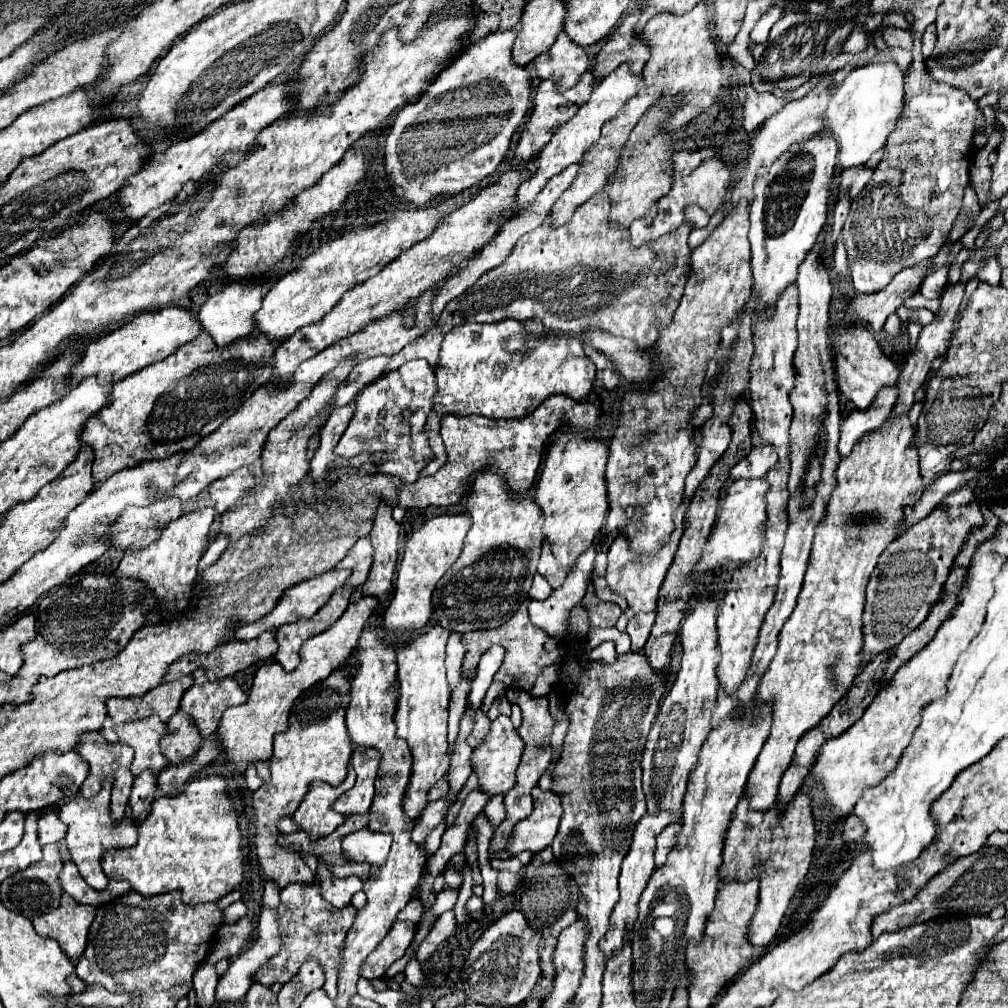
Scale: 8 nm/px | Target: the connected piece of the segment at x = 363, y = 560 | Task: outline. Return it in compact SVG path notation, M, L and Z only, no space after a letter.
M361 537L355 543L355 549L351 549L351 553L347 553L347 557L337 563L337 569L349 569L351 577L347 581L349 587L359 587L365 583L367 575L369 575L369 567L371 567L371 541L369 537Z

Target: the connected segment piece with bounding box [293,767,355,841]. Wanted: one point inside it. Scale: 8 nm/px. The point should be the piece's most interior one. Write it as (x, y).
(314, 816)

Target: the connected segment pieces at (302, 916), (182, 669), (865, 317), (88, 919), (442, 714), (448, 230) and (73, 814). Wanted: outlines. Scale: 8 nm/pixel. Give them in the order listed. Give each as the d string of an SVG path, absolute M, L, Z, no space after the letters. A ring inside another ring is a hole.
M289 885L281 891L281 903L277 907L279 917L279 937L281 937L281 951L271 957L267 963L259 967L259 971L251 977L251 981L259 981L265 987L273 983L289 983L301 969L305 961L317 959L325 971L325 985L323 991L335 999L337 993L337 963L339 953L343 947L343 937L351 929L357 910L349 905L343 909L335 909L327 905L323 897L319 897L319 885Z
M263 633L263 635L259 635L255 639L249 639L249 641L223 643L213 653L207 653L207 655L193 653L191 657L181 657L179 661L175 661L175 665L171 665L171 669L167 669L163 681L175 681L181 675L191 675L195 669L203 669L207 673L207 679L209 681L217 681L221 677L231 677L237 671L243 671L243 669L251 667L257 661L267 661L273 653L275 653L275 633Z
M925 259L909 269L903 269L893 277L893 281L879 293L873 295L857 295L849 301L849 313L869 325L873 331L881 331L887 317L897 311L897 307L919 291L927 267L933 265L933 259Z
M65 893L61 907L53 909L43 917L35 917L33 927L41 937L55 939L59 947L65 951L65 955L75 957L71 961L77 961L77 957L81 957L87 945L87 933L93 919L95 907L79 905L73 897Z
M441 625L427 629L419 639L409 641L397 649L397 675L399 675L399 707L395 713L397 737L405 739L411 757L411 779L403 797L405 817L413 823L427 807L429 789L445 777L449 769L449 745L447 745L447 709L449 709L449 683L445 679L445 645L449 631Z
M531 159L523 167L511 167L505 171L497 183L485 187L475 199L471 199L467 205L459 207L451 215L443 217L437 225L435 233L421 243L413 245L411 249L403 251L397 261L389 263L377 277L367 279L365 283L357 285L355 289L347 291L343 299L323 317L321 321L307 325L303 329L297 329L291 337L287 337L281 347L275 351L275 377L277 379L289 379L291 373L305 361L327 349L329 345L339 343L345 337L351 337L359 329L367 327L367 323L385 317L393 311L403 311L411 301L415 301L423 291L433 287L435 283L443 281L463 259L473 257L477 251L483 249L495 233L499 233L499 225L503 225L511 217L511 209L515 207L517 189L523 181L531 177L531 173L537 171L537 161Z
M107 777L103 781L103 789L99 791L99 795L95 795L91 799L77 797L77 799L65 803L59 811L59 819L67 825L65 845L71 853L71 861L77 865L77 869L79 869L81 877L87 881L87 885L93 887L95 891L107 889L107 883L109 883L101 869L103 855L111 849L127 849L127 847L137 845L137 825L129 817L125 817L119 825L115 825L111 821L109 797L111 797L111 779Z

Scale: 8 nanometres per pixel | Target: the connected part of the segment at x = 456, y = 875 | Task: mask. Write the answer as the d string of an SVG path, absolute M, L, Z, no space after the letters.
M451 861L447 863L443 875L445 875L445 887L447 887L447 889L459 889L459 887L461 887L463 875L461 875L461 871L457 871L457 869L453 867Z

